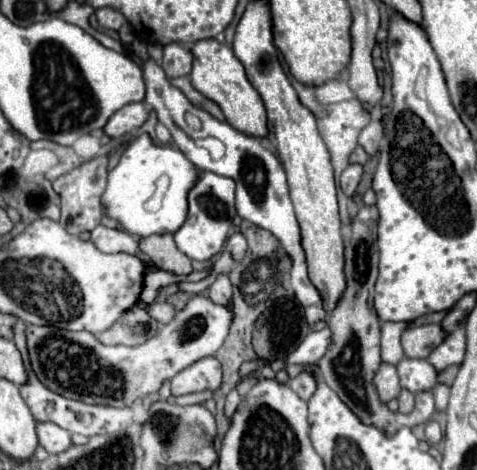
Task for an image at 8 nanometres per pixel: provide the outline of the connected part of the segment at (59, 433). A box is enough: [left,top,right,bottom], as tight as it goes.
[37,422,73,454]

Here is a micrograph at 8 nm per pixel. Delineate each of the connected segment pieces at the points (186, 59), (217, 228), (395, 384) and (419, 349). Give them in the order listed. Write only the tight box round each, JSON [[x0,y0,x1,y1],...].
[[163,44,193,78],[175,172,235,260],[375,364,401,402],[401,324,445,358]]

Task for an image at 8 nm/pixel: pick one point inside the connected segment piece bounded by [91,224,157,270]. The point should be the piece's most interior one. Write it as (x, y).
(106, 239)

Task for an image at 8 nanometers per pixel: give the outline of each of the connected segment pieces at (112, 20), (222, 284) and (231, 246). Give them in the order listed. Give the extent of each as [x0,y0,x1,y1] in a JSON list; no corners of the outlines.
[[95,8,125,30],[209,276,231,306],[225,232,247,262]]

